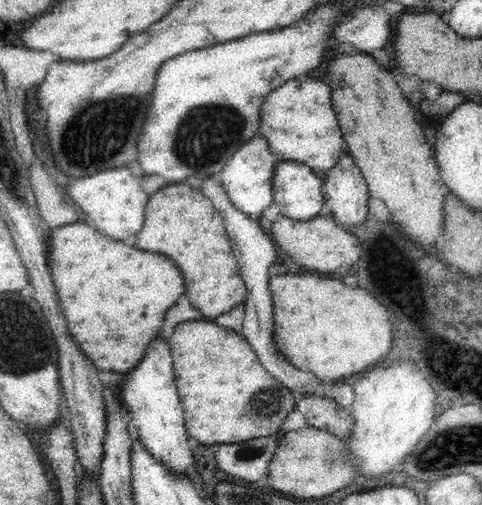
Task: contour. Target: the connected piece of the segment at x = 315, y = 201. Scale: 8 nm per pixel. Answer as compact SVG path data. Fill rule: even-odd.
M279 160L273 175L273 203L280 208L280 214L292 220L308 220L320 214L325 204L322 194L324 178L312 168L299 162Z

